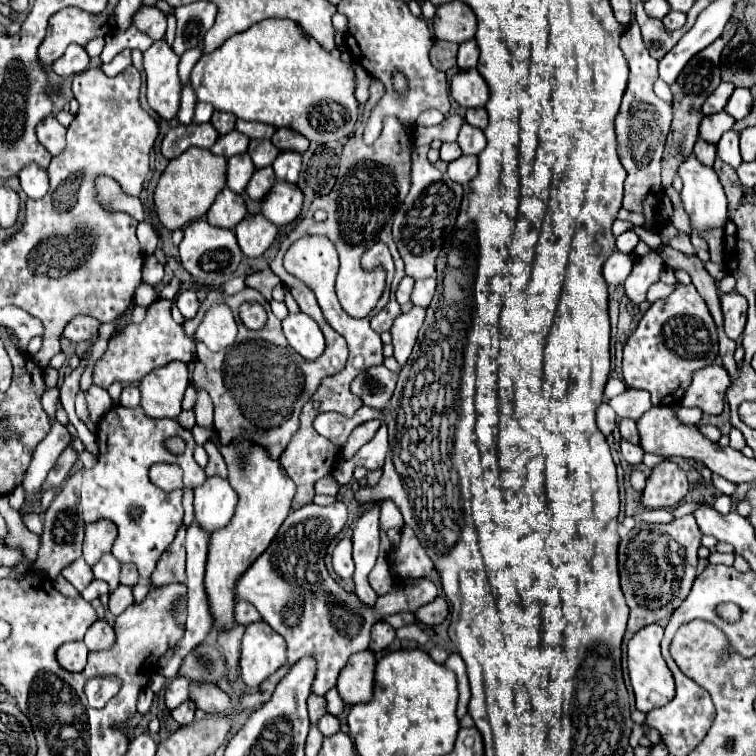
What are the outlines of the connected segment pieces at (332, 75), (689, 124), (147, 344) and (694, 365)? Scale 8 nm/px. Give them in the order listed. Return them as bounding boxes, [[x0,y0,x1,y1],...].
[[190,20,358,142],[661,18,736,188],[92,298,196,388],[622,284,718,406]]

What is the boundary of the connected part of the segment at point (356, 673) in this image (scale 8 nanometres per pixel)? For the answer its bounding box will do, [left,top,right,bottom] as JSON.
[336,650,376,704]

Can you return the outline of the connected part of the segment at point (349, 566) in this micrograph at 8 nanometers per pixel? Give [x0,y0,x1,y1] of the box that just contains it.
[332,538,354,580]

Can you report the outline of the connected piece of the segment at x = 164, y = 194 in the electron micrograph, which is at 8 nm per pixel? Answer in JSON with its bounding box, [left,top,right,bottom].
[154,148,226,230]

